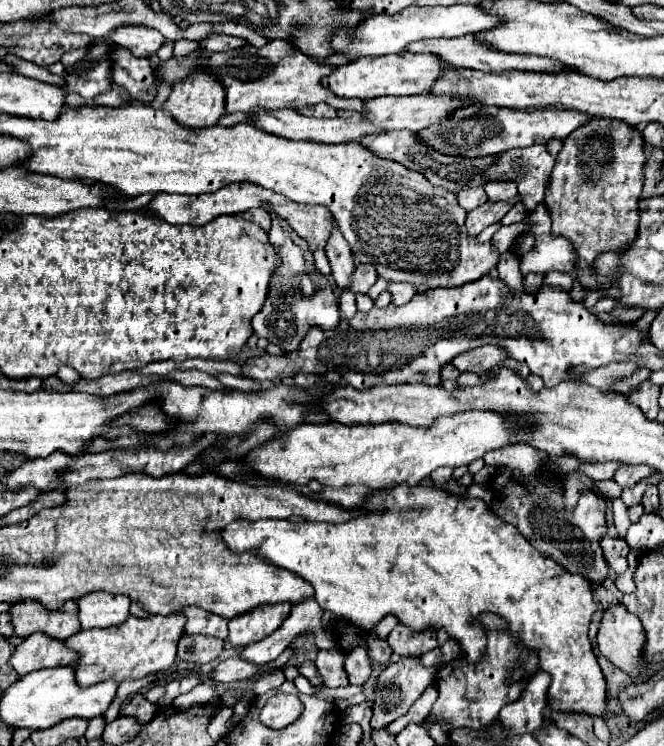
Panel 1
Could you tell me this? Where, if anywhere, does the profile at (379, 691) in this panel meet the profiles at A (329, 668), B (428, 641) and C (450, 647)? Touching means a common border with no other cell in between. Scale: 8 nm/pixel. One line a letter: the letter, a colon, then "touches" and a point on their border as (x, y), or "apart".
A: apart
B: touches (407, 656)
C: touches (423, 665)

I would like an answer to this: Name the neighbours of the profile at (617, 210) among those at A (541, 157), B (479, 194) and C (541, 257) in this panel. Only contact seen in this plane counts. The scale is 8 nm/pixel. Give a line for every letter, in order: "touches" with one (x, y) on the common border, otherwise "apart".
A: touches (549, 178)
B: apart
C: touches (561, 235)

